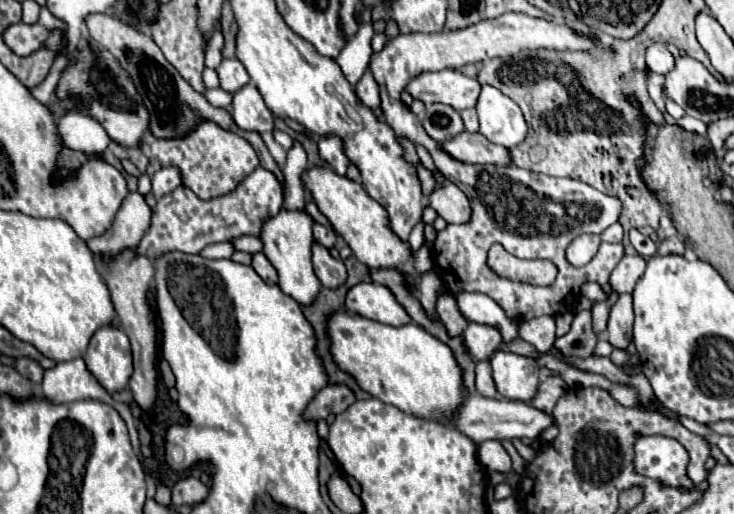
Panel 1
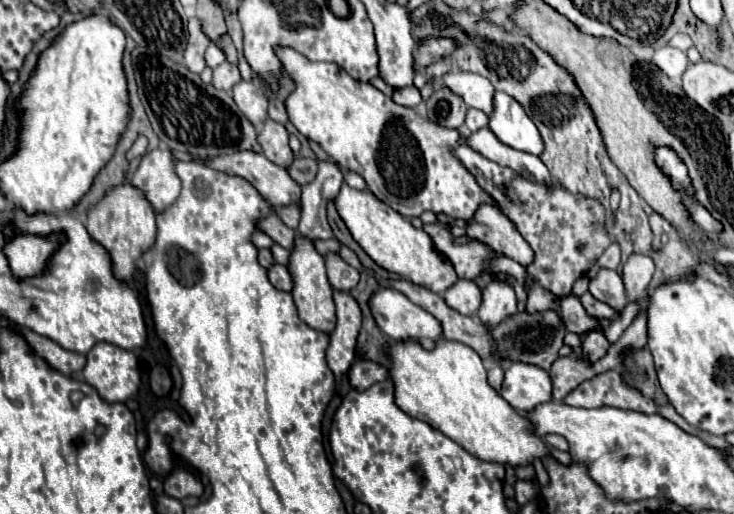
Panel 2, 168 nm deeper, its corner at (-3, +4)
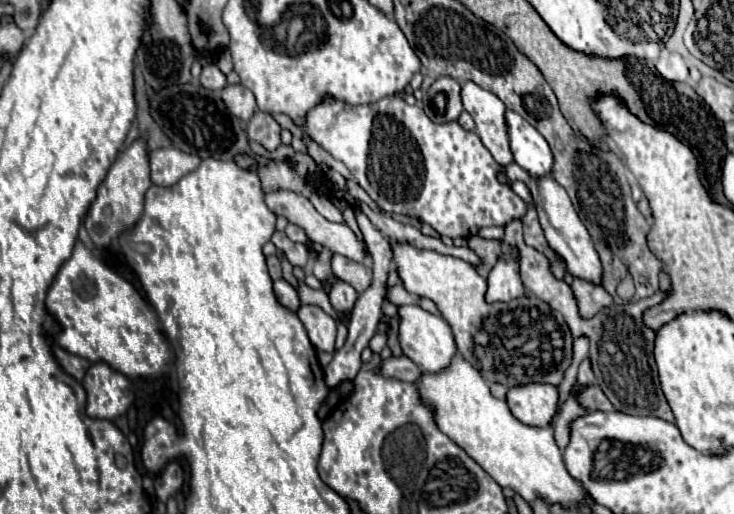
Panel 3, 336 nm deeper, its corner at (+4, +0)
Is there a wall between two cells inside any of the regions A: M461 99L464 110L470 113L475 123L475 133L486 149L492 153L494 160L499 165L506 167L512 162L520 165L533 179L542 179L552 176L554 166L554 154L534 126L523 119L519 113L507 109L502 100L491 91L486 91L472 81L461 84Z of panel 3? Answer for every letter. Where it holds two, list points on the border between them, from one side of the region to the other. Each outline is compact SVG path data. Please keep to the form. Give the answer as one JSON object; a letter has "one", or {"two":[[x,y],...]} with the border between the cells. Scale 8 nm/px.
{"A":{"two":[[507,109],[505,111],[506,135],[514,161]]}}

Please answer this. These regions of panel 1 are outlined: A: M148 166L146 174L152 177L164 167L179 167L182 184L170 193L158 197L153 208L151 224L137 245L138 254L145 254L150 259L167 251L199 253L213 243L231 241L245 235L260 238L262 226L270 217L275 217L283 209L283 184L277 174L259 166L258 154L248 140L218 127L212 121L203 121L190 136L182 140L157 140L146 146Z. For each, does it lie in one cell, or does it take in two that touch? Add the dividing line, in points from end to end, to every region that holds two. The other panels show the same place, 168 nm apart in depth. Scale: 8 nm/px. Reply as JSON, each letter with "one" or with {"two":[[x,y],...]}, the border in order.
{"A":{"two":[[258,165],[227,195],[205,199],[198,196],[185,184],[182,184]]}}

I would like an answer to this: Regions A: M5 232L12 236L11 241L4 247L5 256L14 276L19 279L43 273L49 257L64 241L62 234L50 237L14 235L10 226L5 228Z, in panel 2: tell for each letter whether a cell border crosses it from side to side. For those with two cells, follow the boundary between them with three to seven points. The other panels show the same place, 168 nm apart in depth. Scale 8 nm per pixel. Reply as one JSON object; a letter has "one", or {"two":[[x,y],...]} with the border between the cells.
{"A":"one"}

